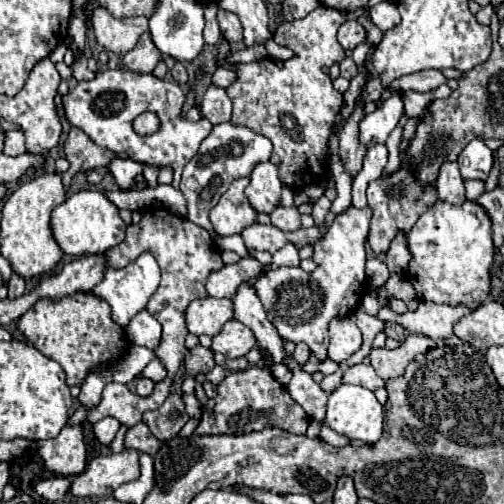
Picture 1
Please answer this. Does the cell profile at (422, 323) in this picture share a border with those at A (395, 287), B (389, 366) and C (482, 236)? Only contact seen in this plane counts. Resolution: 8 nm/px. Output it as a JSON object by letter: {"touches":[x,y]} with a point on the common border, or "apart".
{"A":{"touches":[416,307]},"B":{"touches":[424,335]},"C":{"touches":[446,303]}}

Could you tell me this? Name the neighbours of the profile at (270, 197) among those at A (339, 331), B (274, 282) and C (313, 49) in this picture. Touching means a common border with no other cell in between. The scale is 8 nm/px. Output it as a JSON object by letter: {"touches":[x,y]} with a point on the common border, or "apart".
{"A":"apart","B":"apart","C":{"touches":[278,170]}}

